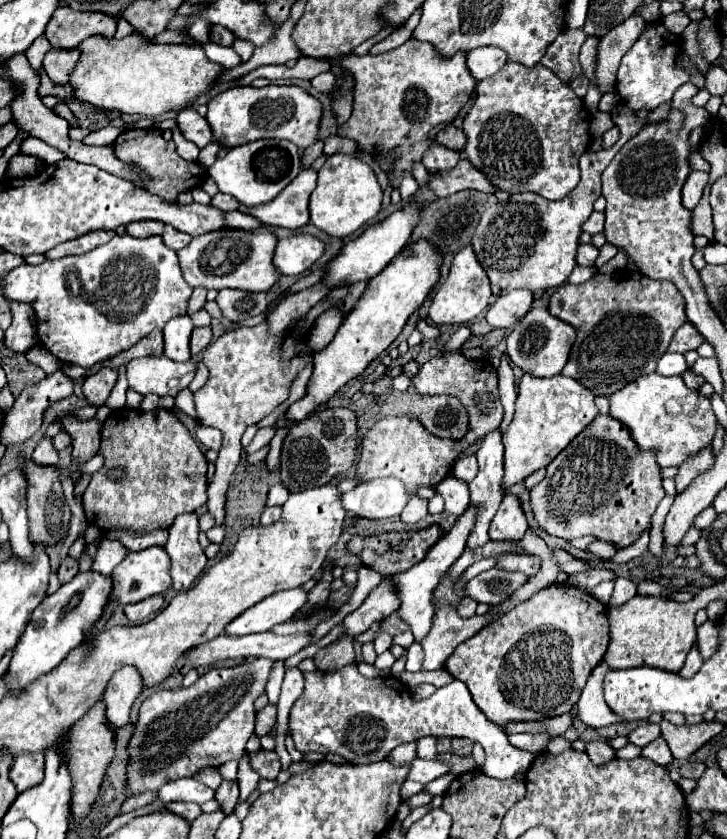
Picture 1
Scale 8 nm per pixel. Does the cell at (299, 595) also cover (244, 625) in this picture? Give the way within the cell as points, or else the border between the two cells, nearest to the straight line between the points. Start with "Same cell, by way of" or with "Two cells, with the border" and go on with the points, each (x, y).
Same cell, by way of (246, 620)

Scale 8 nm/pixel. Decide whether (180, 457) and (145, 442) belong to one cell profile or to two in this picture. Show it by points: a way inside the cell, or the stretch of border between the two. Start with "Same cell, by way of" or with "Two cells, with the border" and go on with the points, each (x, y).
Same cell, by way of (161, 463)

